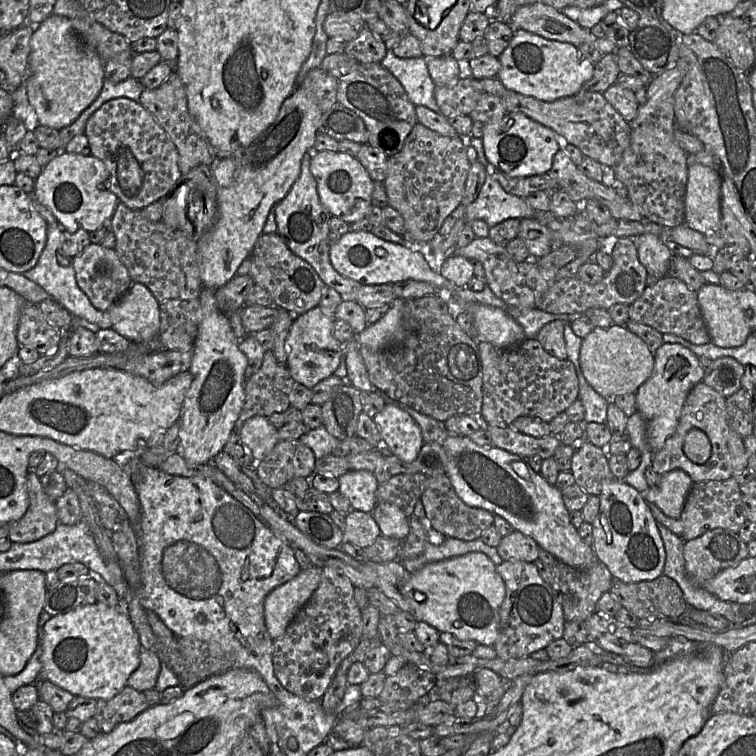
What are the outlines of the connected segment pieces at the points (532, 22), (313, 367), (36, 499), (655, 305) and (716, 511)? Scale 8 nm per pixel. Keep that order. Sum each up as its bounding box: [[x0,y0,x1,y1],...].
[[507,3,618,53],[286,307,343,389],[8,470,59,543],[630,274,711,345],[679,478,747,541]]

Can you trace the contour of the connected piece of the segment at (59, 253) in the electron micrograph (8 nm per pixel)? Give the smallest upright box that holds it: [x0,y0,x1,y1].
[22,223,112,329]

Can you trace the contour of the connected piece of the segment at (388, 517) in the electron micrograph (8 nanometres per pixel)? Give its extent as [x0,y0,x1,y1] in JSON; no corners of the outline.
[372,502,410,541]

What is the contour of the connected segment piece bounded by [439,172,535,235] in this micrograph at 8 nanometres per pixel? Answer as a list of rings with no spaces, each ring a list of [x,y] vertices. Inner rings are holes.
[[[496,172],[488,173],[475,201],[467,206],[460,204],[445,219],[439,234],[449,234],[460,218],[464,218],[466,223],[483,220],[491,228],[510,218],[533,218],[534,213],[535,210],[525,198],[507,193],[502,188],[496,179]]]

